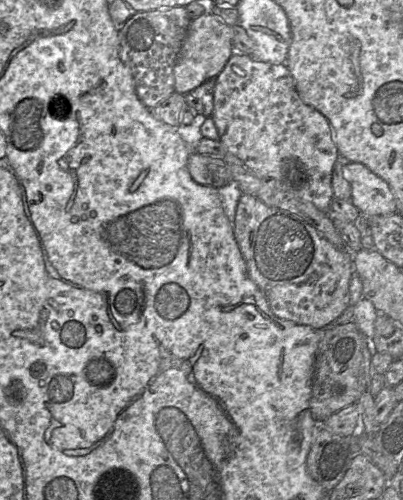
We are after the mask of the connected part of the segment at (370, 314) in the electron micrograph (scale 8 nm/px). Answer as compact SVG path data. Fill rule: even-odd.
M363 296L354 307L349 305L336 320L327 324L319 331L324 332L337 325L353 321L363 334L365 340L371 341L375 335L374 321L376 320L376 316L377 309L370 300Z

